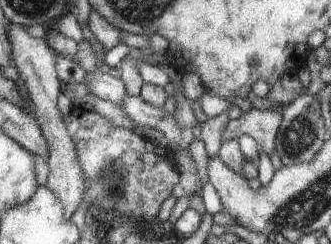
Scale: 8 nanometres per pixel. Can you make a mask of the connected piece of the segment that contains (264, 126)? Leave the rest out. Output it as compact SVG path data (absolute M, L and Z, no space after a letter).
M278 105L264 111L250 109L239 119L230 120L224 127L222 141L239 140L242 135L250 135L266 155L272 155L278 131L281 130L284 108L284 105Z

